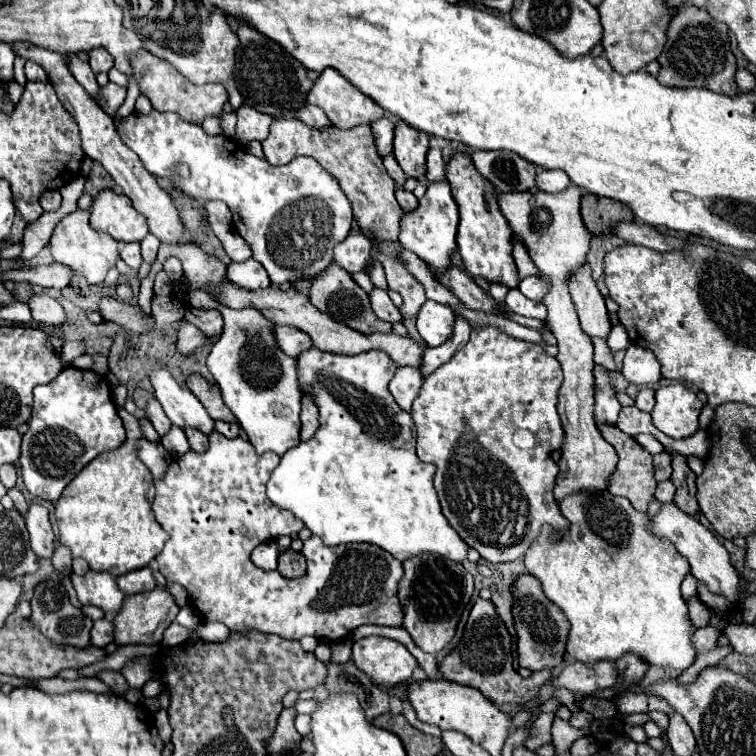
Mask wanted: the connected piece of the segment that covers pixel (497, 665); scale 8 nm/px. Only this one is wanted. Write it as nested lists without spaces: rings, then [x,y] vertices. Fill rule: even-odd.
[[[480,597],[476,599],[470,611],[460,643],[438,663],[438,671],[448,681],[462,683],[462,685],[482,691],[496,705],[504,705],[504,703],[524,705],[526,701],[532,701],[538,695],[540,685],[544,685],[544,681],[550,677],[550,669],[533,672],[528,679],[516,673],[516,669],[512,667],[510,633],[506,631],[504,623],[496,615],[494,605]]]

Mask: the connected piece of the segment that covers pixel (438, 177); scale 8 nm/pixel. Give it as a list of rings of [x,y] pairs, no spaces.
[[[430,149],[428,151],[428,171],[426,171],[428,183],[438,183],[444,181],[444,161],[440,149]]]

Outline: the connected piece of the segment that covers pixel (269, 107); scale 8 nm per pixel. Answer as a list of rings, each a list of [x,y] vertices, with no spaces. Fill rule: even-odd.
[[[244,23],[236,25],[236,35],[240,39],[240,47],[236,51],[234,77],[244,97],[244,105],[250,105],[260,113],[274,115],[276,119],[294,117],[296,109],[306,103],[306,93],[314,83],[308,79],[304,65],[300,65],[300,61],[296,61],[292,55],[284,53],[280,45],[268,41],[268,37],[256,33],[256,29]]]

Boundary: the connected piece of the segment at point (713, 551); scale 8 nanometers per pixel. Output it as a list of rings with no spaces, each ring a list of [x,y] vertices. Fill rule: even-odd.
[[[664,503],[660,513],[652,517],[650,529],[652,529],[654,535],[664,537],[664,539],[668,539],[668,541],[672,541],[676,545],[678,553],[688,559],[690,573],[700,583],[704,583],[712,593],[722,595],[732,603],[740,601],[740,573],[730,563],[728,551],[720,545],[720,541],[696,517],[688,517],[684,511],[676,509],[674,503]]]

